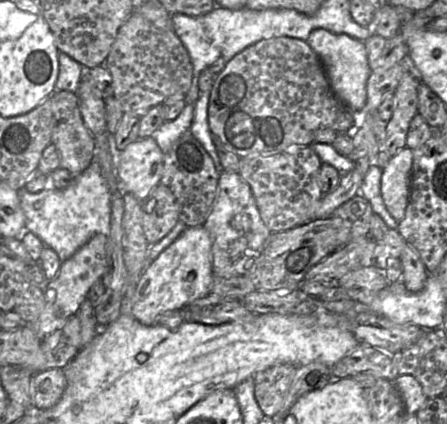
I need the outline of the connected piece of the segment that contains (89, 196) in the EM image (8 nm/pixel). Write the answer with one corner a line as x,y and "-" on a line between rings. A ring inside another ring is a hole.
95,160
67,188
30,193
23,187
18,190
18,196
25,215
26,230
53,249
61,262
72,257
96,234
107,237
110,234
112,193

